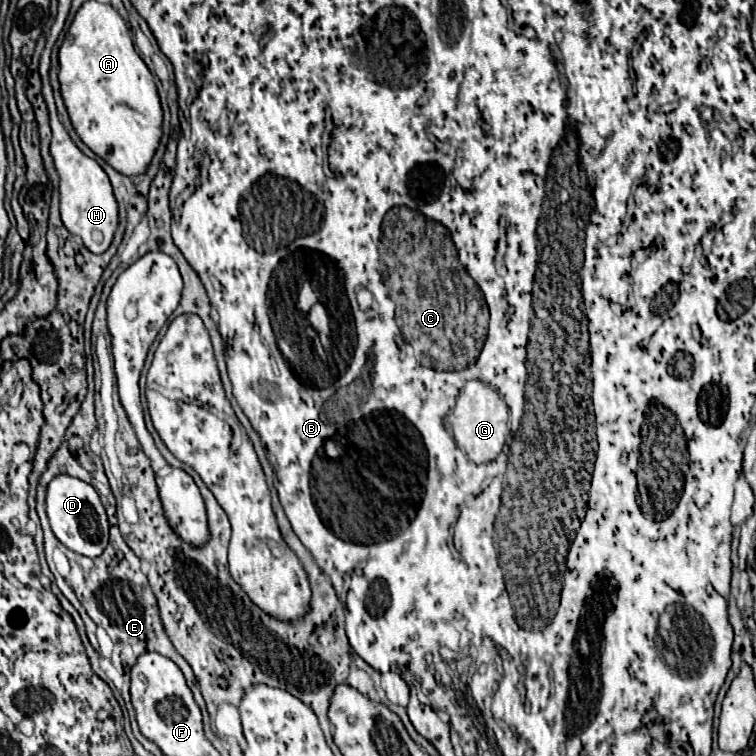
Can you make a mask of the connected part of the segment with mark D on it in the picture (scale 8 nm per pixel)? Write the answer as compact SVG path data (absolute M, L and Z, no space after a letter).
M61 474L51 480L47 488L47 516L55 538L81 556L97 558L109 544L109 520L99 494L93 486L81 482L79 478Z

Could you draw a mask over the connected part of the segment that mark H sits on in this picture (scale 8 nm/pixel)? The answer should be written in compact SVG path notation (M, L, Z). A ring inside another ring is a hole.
M45 76L45 80L43 80L43 98L47 102L49 116L51 116L51 130L53 130L51 156L55 160L55 168L59 172L61 220L71 234L77 234L83 240L87 250L91 250L93 254L103 254L111 246L113 234L115 234L117 224L119 224L119 208L117 208L117 200L113 196L111 182L109 182L107 174L103 172L103 168L93 158L85 156L73 144L71 136L67 134L67 130L59 122L53 92L51 92L51 86L49 86L49 76Z

